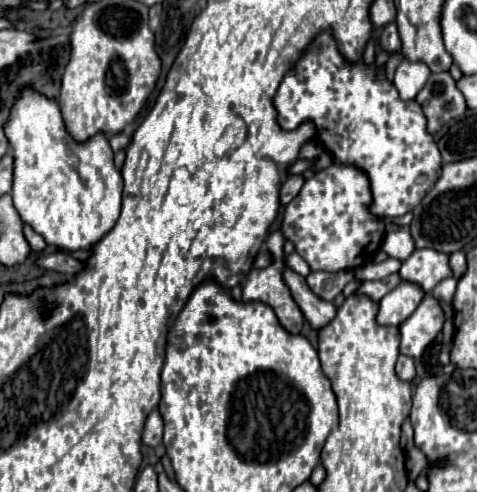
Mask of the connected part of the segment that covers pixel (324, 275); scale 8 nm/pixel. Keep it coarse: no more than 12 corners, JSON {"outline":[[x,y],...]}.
{"outline":[[311,272],[313,294],[331,302],[353,278],[349,272]]}

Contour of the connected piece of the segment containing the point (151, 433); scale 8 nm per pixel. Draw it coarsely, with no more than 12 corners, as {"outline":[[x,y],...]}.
{"outline":[[159,410],[147,416],[143,444],[157,446],[163,438]]}

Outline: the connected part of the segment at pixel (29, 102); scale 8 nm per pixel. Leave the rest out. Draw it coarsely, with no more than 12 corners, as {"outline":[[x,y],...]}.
{"outline":[[23,90],[5,126],[13,206],[77,252],[117,222],[103,134],[77,144],[55,100]]}

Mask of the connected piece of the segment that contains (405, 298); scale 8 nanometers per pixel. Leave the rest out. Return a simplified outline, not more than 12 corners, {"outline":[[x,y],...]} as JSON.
{"outline":[[401,282],[381,298],[377,322],[403,324],[425,294]]}

